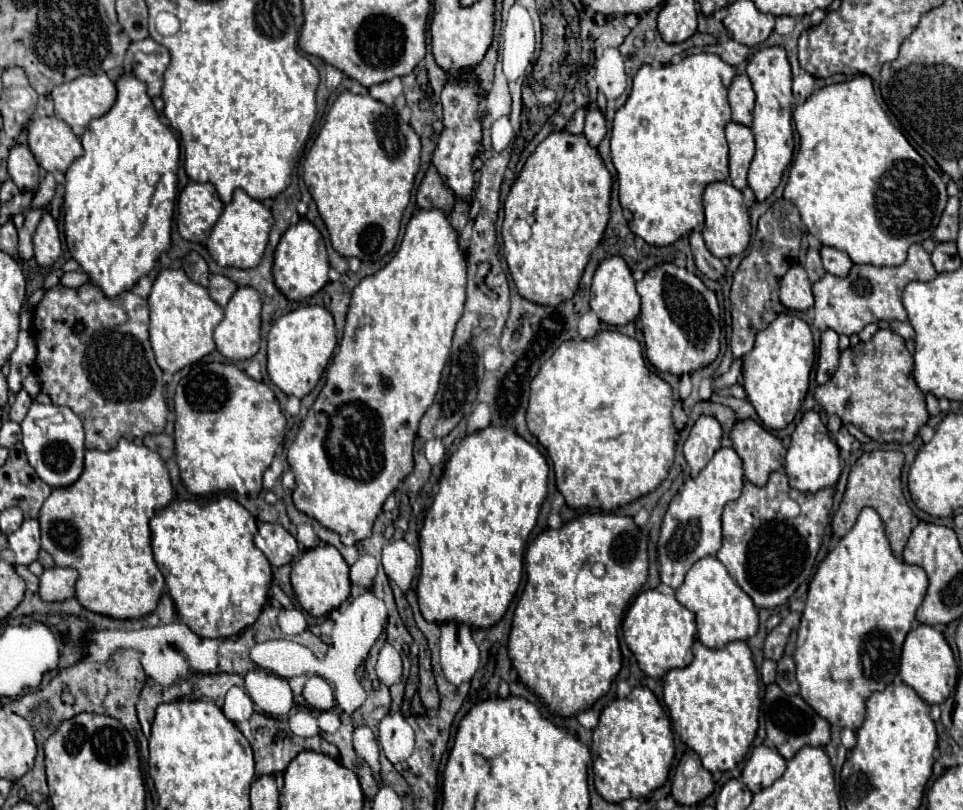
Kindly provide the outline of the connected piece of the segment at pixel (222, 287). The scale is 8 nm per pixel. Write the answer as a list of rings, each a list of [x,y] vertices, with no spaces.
[[[212,275],[212,277],[210,277],[208,293],[210,293],[210,297],[212,297],[220,307],[226,307],[228,299],[232,297],[234,291],[236,291],[236,283],[230,281],[228,277],[224,277],[224,275]]]

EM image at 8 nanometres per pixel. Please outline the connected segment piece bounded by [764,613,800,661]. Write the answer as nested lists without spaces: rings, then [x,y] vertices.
[[[790,613],[782,619],[782,623],[772,629],[766,637],[766,643],[764,643],[764,657],[766,659],[772,659],[772,661],[780,661],[782,653],[784,653],[784,647],[786,647],[786,641],[788,641],[788,635],[792,631],[792,627],[798,627],[800,623],[800,615],[798,613]]]

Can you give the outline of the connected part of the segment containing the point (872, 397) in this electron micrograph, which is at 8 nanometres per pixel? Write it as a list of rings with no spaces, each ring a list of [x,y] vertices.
[[[878,329],[878,333],[868,343],[858,343],[856,347],[842,351],[836,373],[830,377],[830,381],[816,387],[814,397],[828,415],[838,415],[844,423],[856,425],[864,435],[878,443],[912,443],[920,425],[928,421],[924,393],[918,389],[912,377],[912,365],[914,359],[906,349],[904,339],[890,329]]]

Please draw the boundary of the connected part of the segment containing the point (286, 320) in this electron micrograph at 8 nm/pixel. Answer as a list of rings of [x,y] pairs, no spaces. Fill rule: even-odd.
[[[308,305],[282,315],[268,331],[268,377],[286,395],[306,397],[320,381],[336,347],[336,329],[332,315],[318,305]]]

